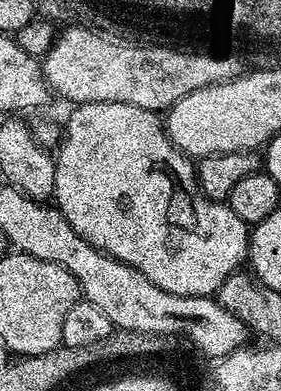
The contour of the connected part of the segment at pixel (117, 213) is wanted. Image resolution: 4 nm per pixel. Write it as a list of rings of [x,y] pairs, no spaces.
[[[82,102],[74,105],[69,114],[69,119],[63,126],[63,137],[59,142],[59,149],[55,154],[57,167],[55,168],[55,188],[53,198],[61,215],[71,224],[77,235],[90,242],[95,249],[110,254],[115,260],[143,272],[151,284],[155,284],[163,292],[175,296],[188,298],[207,298],[216,295],[217,289],[232,274],[238,273],[246,265],[249,257],[249,235],[251,226],[240,219],[225,202],[216,202],[210,198],[199,196],[197,185],[197,171],[189,155],[184,154],[177,145],[170,140],[165,132],[163,118],[158,111],[147,108],[135,108],[135,104],[115,104],[114,102]]]

